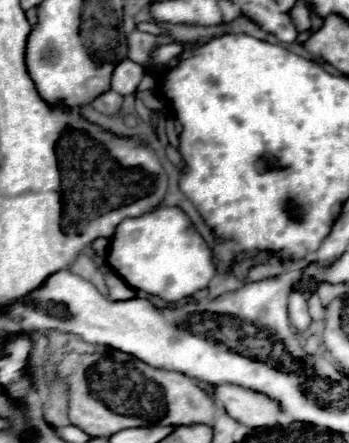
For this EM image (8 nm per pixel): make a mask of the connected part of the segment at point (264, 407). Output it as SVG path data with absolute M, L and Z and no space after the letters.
M220 384L214 392L214 398L222 402L226 412L244 426L278 426L278 416L282 412L280 402L268 398L266 394L232 384Z

